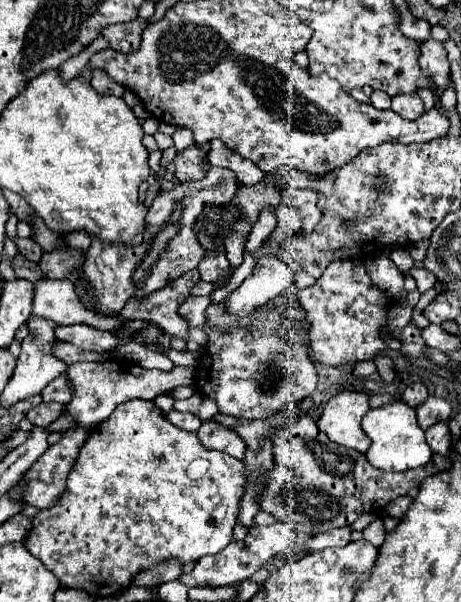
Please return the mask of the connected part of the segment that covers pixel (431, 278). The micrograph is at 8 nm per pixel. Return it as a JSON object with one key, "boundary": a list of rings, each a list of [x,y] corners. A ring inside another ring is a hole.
{"boundary":[[[413,266],[410,269],[410,274],[415,279],[417,290],[421,294],[434,287],[437,282],[437,277],[434,273],[425,268],[416,268]]]}

